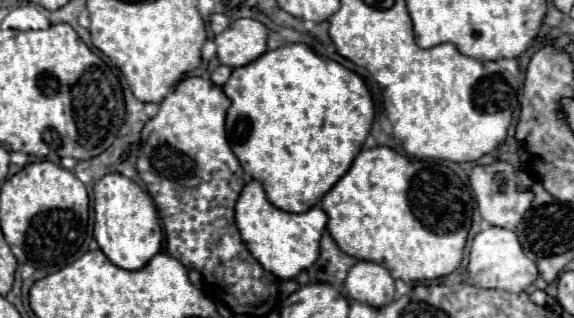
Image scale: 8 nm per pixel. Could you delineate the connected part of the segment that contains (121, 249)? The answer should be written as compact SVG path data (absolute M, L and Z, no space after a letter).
M123 174L103 176L93 190L93 208L95 208L95 228L93 236L101 252L123 270L141 270L149 260L161 252L163 230L157 218L155 204L151 196L139 188L133 180Z

